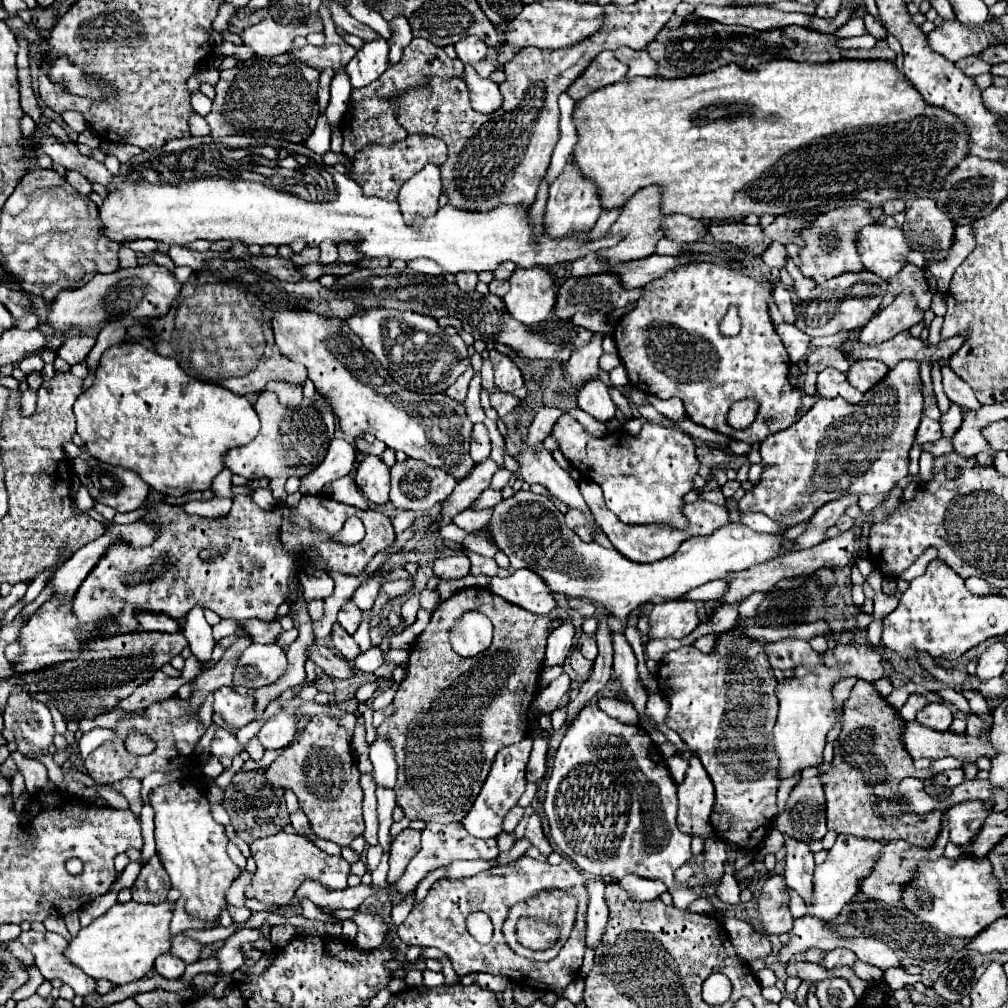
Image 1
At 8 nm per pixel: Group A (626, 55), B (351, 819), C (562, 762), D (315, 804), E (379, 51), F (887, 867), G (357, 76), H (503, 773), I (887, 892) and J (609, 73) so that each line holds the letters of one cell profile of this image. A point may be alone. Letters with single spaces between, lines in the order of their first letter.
A
B D
C
E G
F I
H
J

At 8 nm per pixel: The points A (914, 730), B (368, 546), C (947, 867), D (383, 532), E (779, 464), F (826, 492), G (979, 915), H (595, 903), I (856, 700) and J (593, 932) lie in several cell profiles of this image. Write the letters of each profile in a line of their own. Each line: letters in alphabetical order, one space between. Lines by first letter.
A
B D
C G
E F
H J
I

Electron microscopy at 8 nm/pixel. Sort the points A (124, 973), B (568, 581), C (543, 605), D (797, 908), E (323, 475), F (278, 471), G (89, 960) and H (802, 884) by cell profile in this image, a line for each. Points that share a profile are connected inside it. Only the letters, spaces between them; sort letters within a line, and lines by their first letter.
A G
B
C
D
E
F
H

